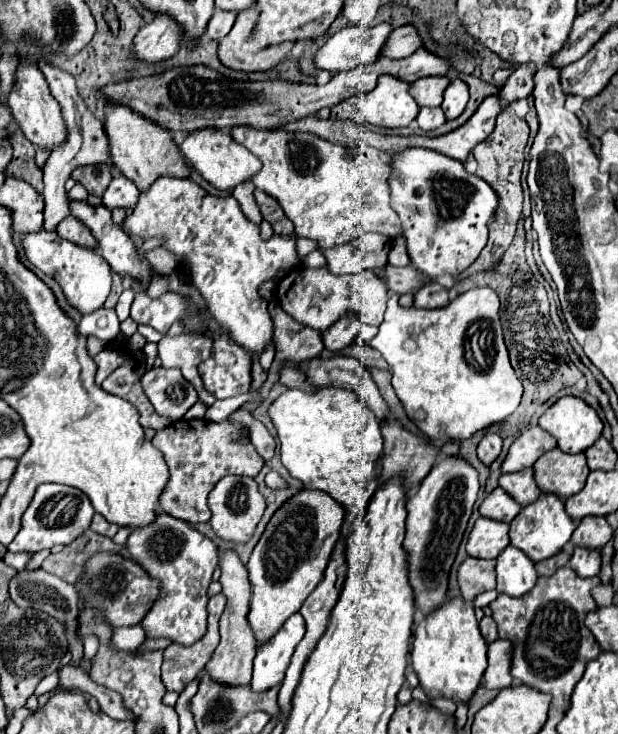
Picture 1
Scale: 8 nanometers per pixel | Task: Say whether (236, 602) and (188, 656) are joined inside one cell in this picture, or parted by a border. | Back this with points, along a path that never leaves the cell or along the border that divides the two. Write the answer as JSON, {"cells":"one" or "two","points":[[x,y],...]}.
{"cells":"two","points":[[203,674],[207,661],[211,659],[213,651],[215,651],[220,643],[220,618],[224,613],[227,602],[227,598],[222,592]]}

